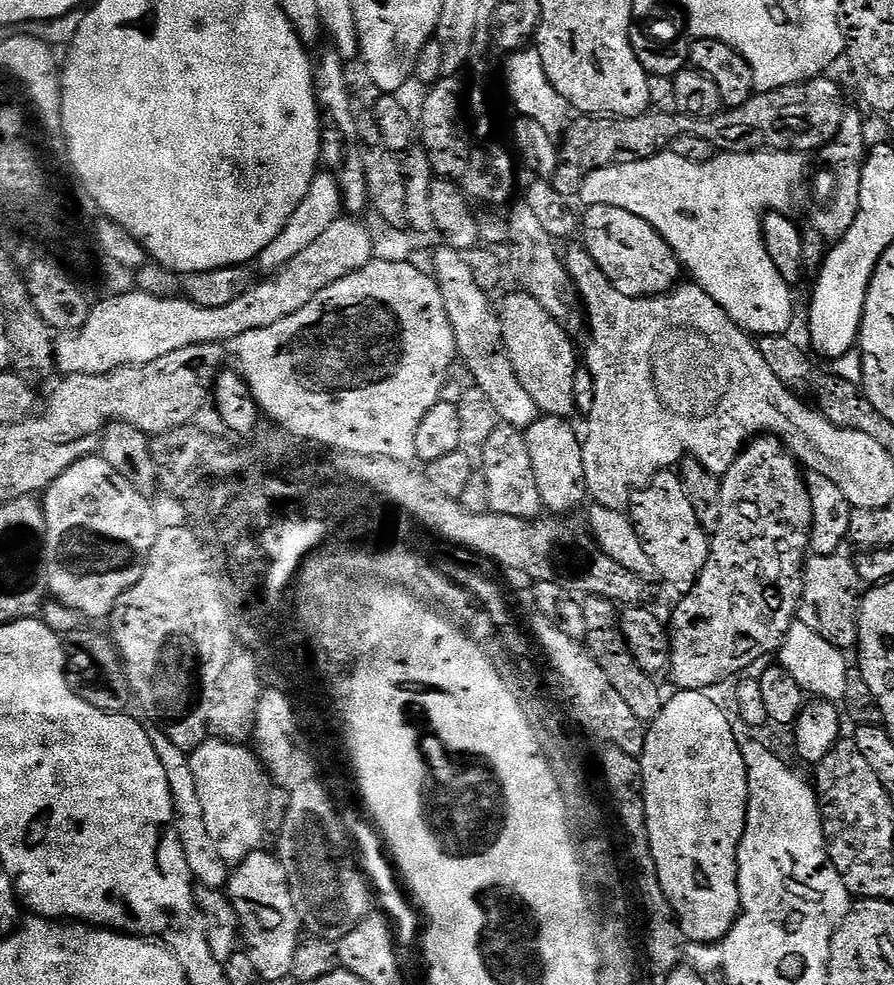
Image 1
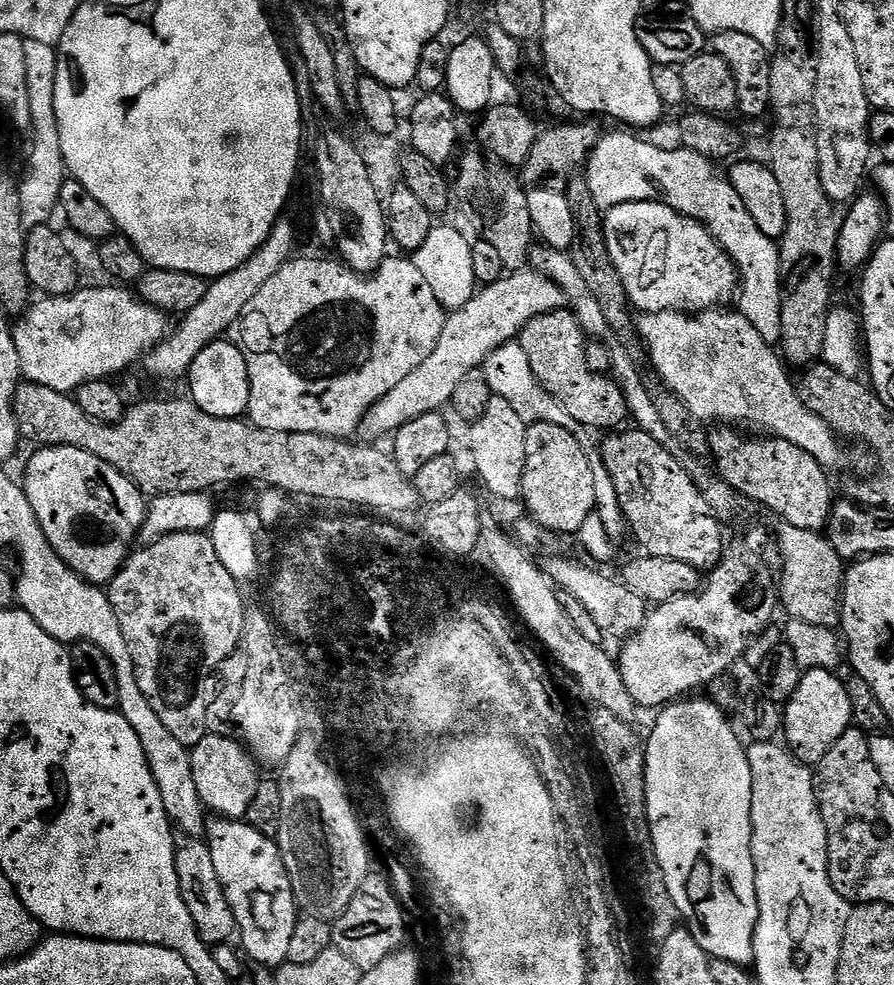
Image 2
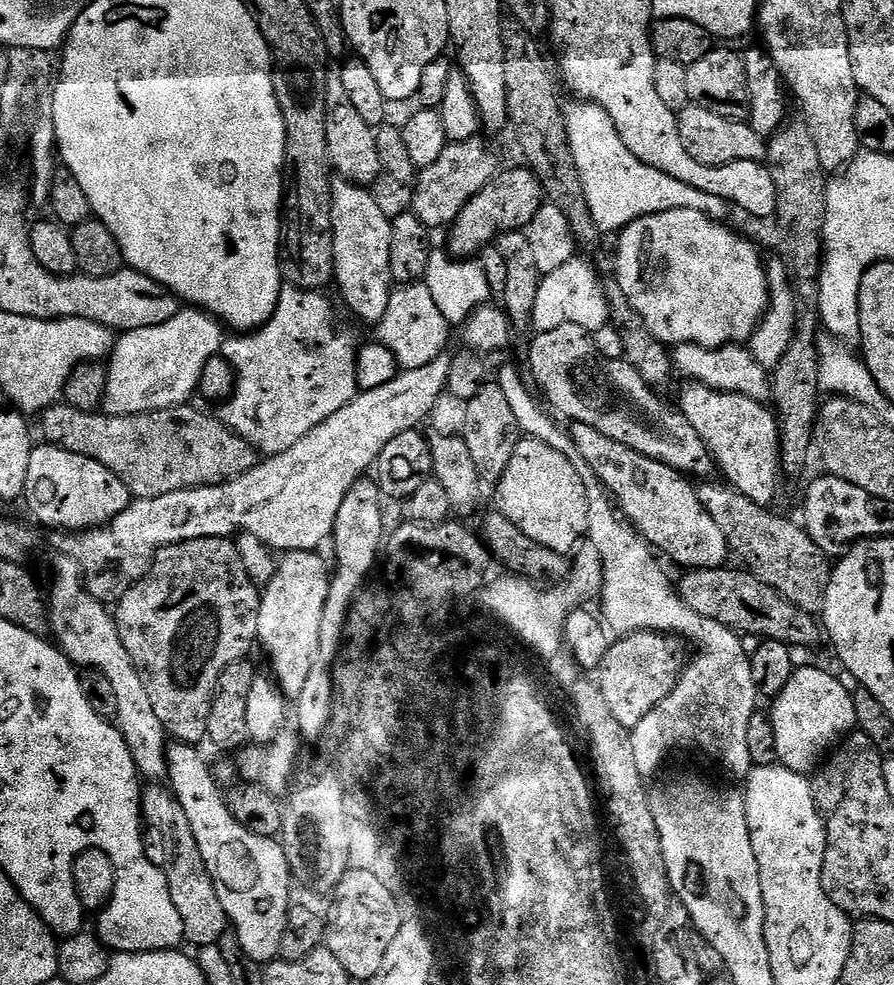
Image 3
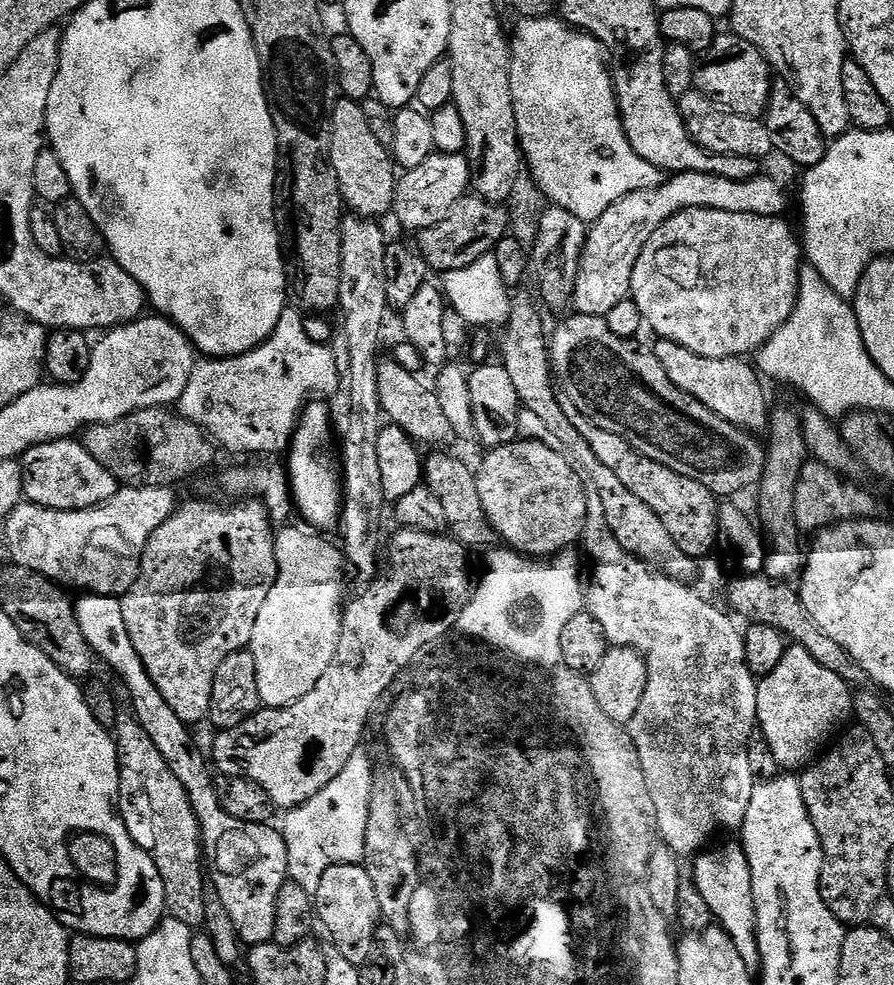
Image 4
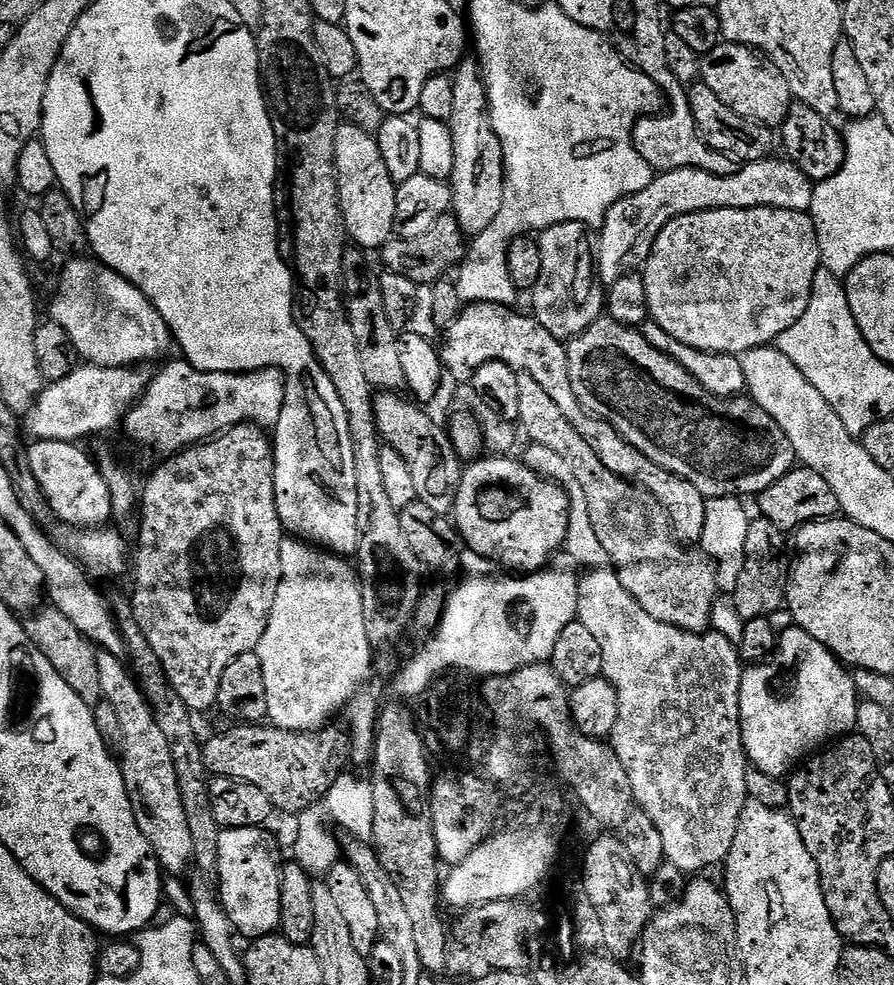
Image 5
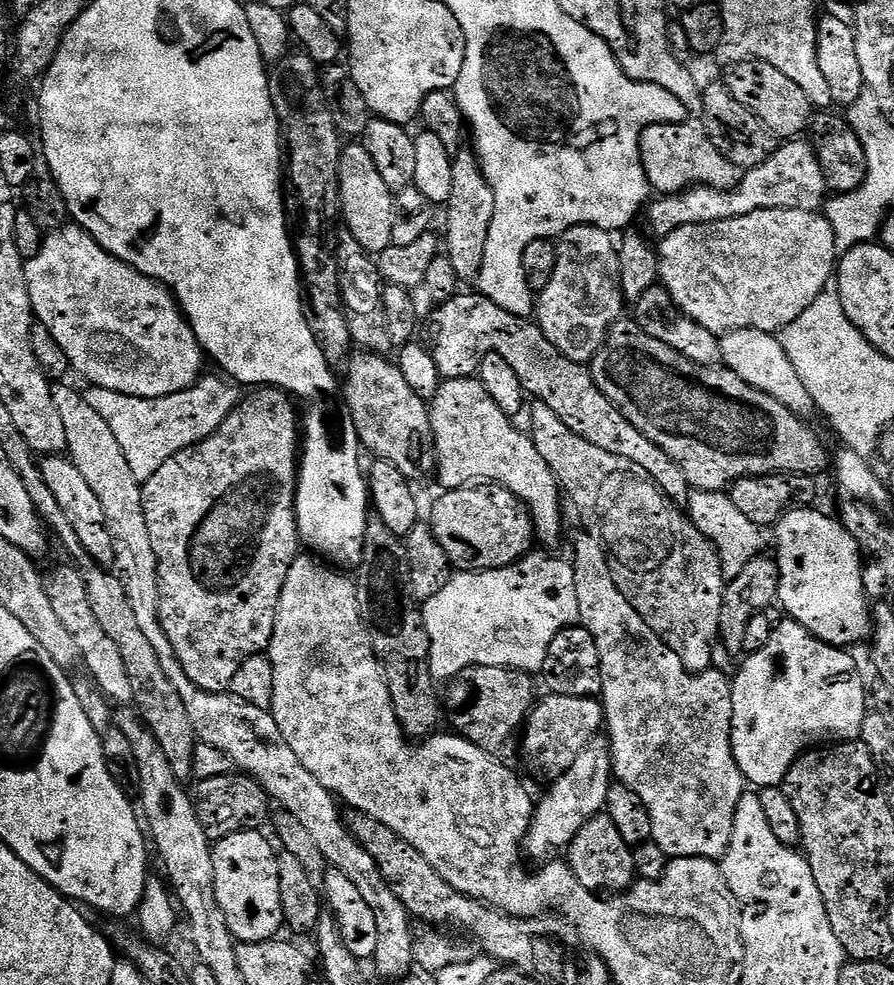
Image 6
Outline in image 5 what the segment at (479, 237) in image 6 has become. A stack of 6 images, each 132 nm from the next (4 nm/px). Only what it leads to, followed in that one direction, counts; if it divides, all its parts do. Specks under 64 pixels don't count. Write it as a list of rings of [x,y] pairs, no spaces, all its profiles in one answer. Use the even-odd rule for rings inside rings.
[[[465,58],[451,73],[454,106],[447,125],[454,138],[454,170],[450,179],[452,211],[465,237],[475,238],[498,218],[504,193],[504,155],[502,142],[488,113],[488,95],[484,75],[475,59]]]

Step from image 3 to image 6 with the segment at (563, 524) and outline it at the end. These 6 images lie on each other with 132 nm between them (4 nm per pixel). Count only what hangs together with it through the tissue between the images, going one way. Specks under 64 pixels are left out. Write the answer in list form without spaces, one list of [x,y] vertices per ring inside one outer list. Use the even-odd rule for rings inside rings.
[[[491,482],[445,491],[432,508],[432,533],[442,542],[453,569],[482,572],[485,568],[505,568],[533,551],[534,533],[528,509],[510,490]]]

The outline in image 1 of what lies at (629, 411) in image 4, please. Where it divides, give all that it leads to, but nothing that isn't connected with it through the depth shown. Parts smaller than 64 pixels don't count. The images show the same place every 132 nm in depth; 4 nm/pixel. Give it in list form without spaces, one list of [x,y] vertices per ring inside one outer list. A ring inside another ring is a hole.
[[[519,290],[505,302],[500,317],[500,330],[504,350],[508,354],[508,361],[514,366],[514,374],[518,374],[518,382],[522,382],[522,390],[534,398],[536,408],[546,416],[571,417],[571,412],[576,408],[576,360],[578,364],[578,352],[572,345],[570,337],[564,333],[561,321],[552,316],[538,302],[538,298],[530,298],[530,294]]]

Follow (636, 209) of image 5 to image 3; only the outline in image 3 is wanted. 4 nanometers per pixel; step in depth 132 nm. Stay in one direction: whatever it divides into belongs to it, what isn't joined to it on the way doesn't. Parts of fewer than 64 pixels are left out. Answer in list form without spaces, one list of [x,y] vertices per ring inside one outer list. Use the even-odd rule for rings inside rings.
[[[573,258],[566,266],[547,273],[538,286],[538,298],[534,298],[531,327],[536,332],[554,330],[558,326],[573,324],[595,333],[603,324],[609,323],[610,309],[605,281],[600,281],[596,268],[588,260]]]

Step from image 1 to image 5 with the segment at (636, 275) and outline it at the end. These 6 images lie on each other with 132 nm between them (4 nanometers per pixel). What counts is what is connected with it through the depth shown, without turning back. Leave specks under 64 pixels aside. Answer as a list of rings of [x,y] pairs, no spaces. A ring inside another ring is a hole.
[[[719,208],[709,212],[686,214],[674,218],[665,226],[662,234],[658,234],[658,238],[654,242],[654,250],[648,261],[644,263],[642,275],[646,286],[648,315],[662,330],[666,330],[666,334],[670,334],[670,338],[678,338],[678,342],[682,342],[694,350],[717,352],[723,356],[739,358],[750,350],[771,345],[782,334],[786,334],[786,330],[790,330],[790,326],[794,326],[794,322],[798,322],[798,318],[802,318],[802,314],[806,314],[806,306],[810,306],[814,274],[818,274],[821,266],[818,234],[808,212],[778,210],[777,208]]]

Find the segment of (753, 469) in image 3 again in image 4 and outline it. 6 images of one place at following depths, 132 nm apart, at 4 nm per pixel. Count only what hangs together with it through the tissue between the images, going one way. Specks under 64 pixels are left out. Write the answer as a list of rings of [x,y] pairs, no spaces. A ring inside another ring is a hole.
[[[657,339],[655,343],[658,362],[662,362],[662,370],[666,370],[667,377],[678,390],[700,402],[718,418],[749,434],[763,433],[769,427],[770,403],[764,397],[764,388],[760,385],[762,377],[747,359],[702,358],[669,340]]]

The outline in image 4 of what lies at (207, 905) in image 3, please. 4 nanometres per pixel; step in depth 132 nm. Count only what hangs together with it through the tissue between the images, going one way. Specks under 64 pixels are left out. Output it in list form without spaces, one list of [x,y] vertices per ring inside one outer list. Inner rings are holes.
[[[121,711],[116,720],[114,739],[120,763],[120,816],[124,819],[126,830],[130,830],[130,838],[134,838],[143,852],[152,855],[154,866],[158,866],[158,874],[162,874],[167,915],[187,928],[203,929],[206,918],[206,864],[200,861],[200,823],[194,814],[194,806],[190,806],[188,789],[182,782],[178,782],[178,778],[174,778],[170,766],[166,766],[166,758],[162,758],[158,746],[154,746],[150,734],[142,730],[131,711]]]

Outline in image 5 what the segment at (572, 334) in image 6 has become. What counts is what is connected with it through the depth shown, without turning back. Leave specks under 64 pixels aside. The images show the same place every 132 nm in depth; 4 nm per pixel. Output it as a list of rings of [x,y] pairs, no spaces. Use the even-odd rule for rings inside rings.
[[[567,220],[558,226],[550,226],[538,236],[542,250],[542,274],[530,293],[530,312],[561,342],[582,335],[606,312],[606,292],[598,279],[594,244],[591,239],[588,241],[588,235],[590,232],[585,225]]]

